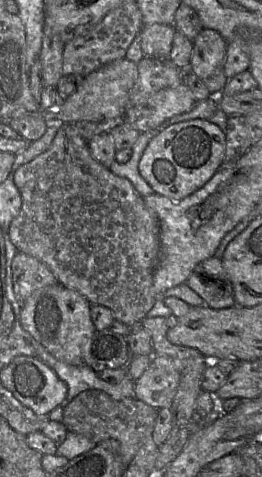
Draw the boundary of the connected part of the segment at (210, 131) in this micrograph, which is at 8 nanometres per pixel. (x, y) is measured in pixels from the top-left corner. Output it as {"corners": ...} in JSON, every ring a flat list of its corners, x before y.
{"corners":[[205,119,178,122,151,139,139,162,139,173,155,193,179,201,204,186,222,167,225,149,226,136,218,125]]}

